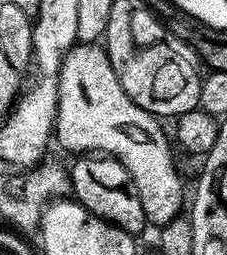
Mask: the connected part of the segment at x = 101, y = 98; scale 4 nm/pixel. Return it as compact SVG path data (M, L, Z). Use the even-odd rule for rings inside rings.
M84 44L84 94L80 94L80 98L58 98L58 104L56 105L56 129L54 131L55 141L61 142L68 150L73 150L73 155L87 156L90 154L106 154L109 158L116 158L126 168L126 172L130 172L130 176L134 180L134 188L138 188L138 200L142 200L142 212L145 219L149 223L156 222L157 227L162 227L167 222L175 222L177 218L181 217L183 208L186 206L186 190L184 194L184 182L180 179L180 174L176 171L176 158L172 155L172 150L168 147L168 138L164 135L161 119L156 115L146 112L138 104L129 102L126 92L122 88L122 84L118 80L118 76L112 71L112 65L108 59L108 51L103 45L100 44Z

